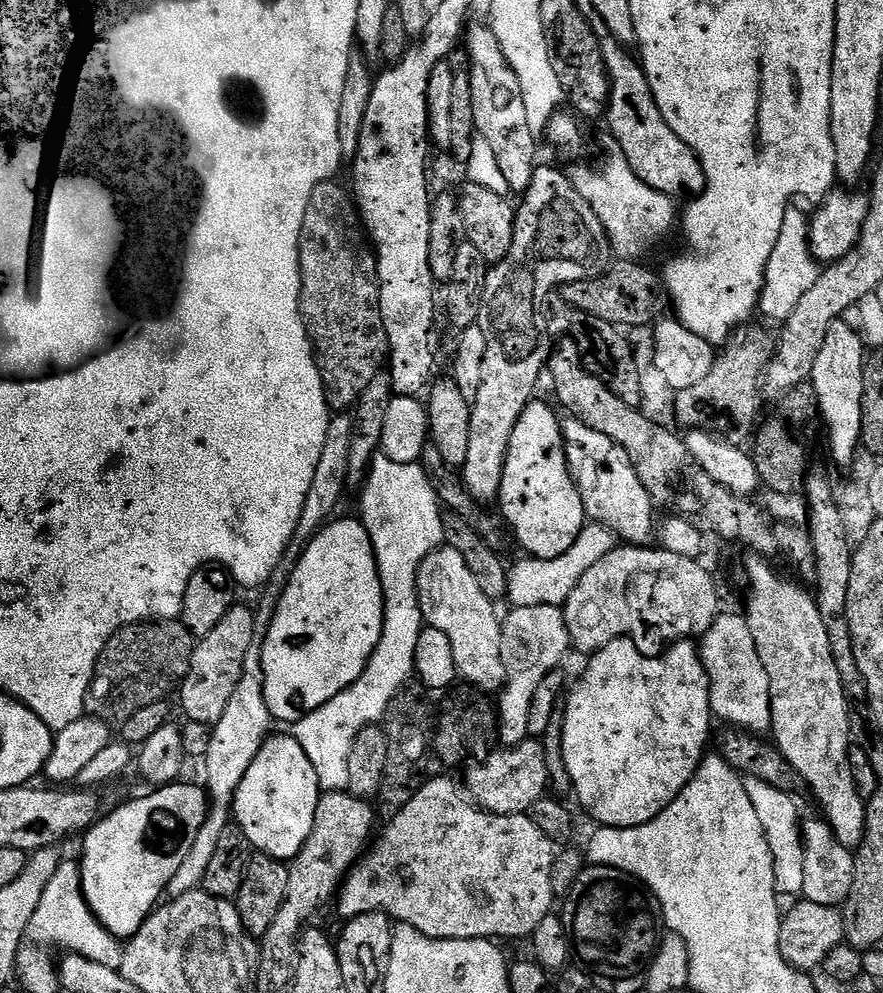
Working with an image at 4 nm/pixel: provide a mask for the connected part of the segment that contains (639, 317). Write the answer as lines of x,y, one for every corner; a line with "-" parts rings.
617,259
607,272
595,276
593,280
560,285
558,295
569,304
569,309
602,318
602,322
610,322
625,329
640,328
648,323
651,325
659,321
667,313
664,311
670,308
661,277
657,273
655,276
640,260

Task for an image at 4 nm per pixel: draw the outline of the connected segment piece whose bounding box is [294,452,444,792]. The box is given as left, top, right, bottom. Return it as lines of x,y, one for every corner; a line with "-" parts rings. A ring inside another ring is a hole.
378,452
372,458
368,479
364,482
360,494
362,494
360,520
371,540
376,569
380,572
380,586
384,591
384,625
382,634
378,638
378,646
374,654
370,654
368,665
362,670
359,678
349,688
342,690
342,694
334,694
330,702
318,706
318,710
295,721
295,738
302,746
302,750
306,750
306,758
310,758
310,766
314,766
314,774
318,774
318,782
324,792
343,792
347,789
350,782
350,746
354,746
354,738
358,738
363,728
379,725
394,694
398,694
401,686
413,679
416,671
418,638
425,627
420,599
416,596
416,575
421,562
435,548
441,547
444,539
442,505
419,463
394,462
383,452

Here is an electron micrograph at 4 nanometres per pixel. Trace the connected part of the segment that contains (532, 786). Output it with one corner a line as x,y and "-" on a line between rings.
536,738
526,739
513,748
501,747
493,750
483,762
473,763
469,768
472,769
462,779
467,795
477,808
493,812
495,816
531,813
534,802
541,800
549,791
543,746

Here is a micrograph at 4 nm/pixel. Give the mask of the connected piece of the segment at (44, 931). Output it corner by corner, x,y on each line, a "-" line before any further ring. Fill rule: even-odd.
75,859
61,862
54,878
50,878
50,886
46,886
42,902
38,902
38,910
34,910
34,918
28,924
26,936
29,941
32,939
44,948
65,948
65,953
85,956
99,964
109,963
119,957
122,951
117,937
111,936
88,908
84,891
80,888
80,865

